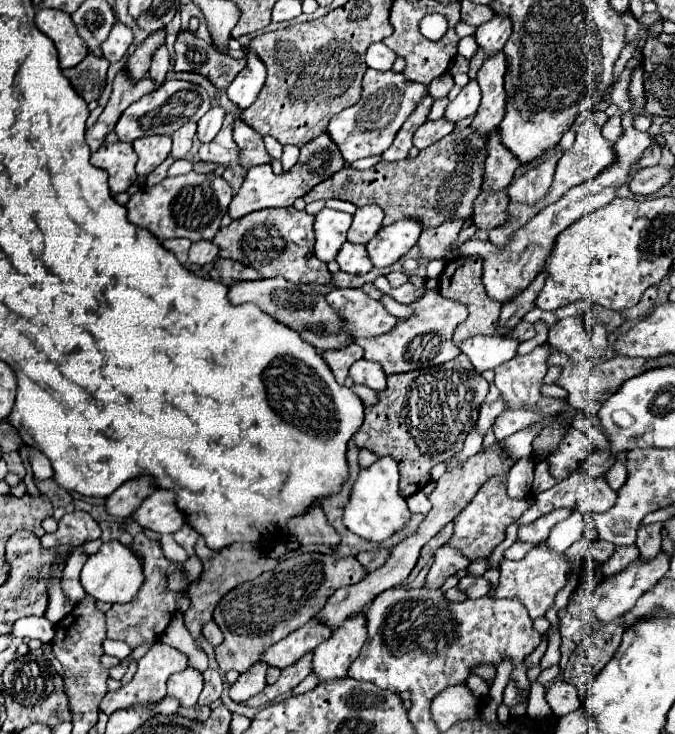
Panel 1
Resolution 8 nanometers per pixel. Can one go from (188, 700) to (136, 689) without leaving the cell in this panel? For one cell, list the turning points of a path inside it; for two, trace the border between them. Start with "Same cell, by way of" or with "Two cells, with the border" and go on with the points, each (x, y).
Two cells, with the border (167, 696), (168, 679), (173, 674), (179, 673), (180, 671), (184, 671), (184, 669), (187, 669), (189, 667)

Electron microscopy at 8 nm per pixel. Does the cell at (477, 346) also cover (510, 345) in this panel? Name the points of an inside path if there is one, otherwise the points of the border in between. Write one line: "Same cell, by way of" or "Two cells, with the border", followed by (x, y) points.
Same cell, by way of (493, 350)

